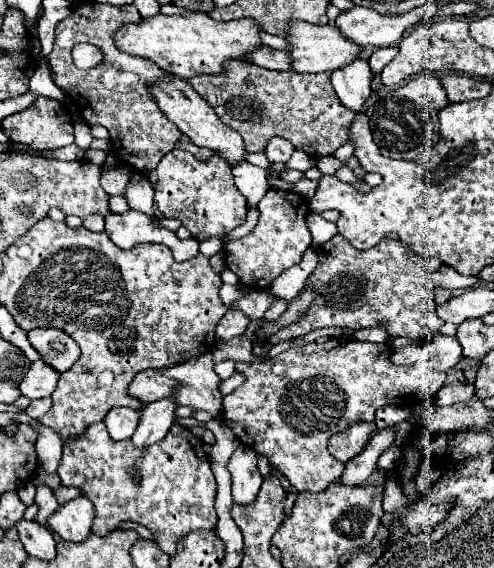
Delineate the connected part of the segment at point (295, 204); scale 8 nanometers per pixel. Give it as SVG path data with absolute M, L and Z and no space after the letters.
M269 190L261 198L257 208L261 216L255 230L239 240L229 240L225 244L225 262L227 268L231 268L245 286L261 290L267 288L273 282L273 278L277 278L283 270L301 260L303 252L311 244L311 234L305 226L307 202L293 192Z

